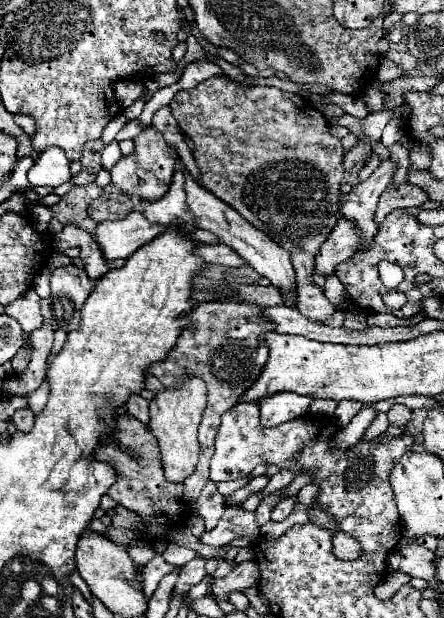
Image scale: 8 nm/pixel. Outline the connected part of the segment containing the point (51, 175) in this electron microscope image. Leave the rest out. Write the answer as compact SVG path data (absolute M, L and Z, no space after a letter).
M47 148L39 154L31 170L27 172L31 186L61 186L71 180L69 160L63 150L59 148Z

